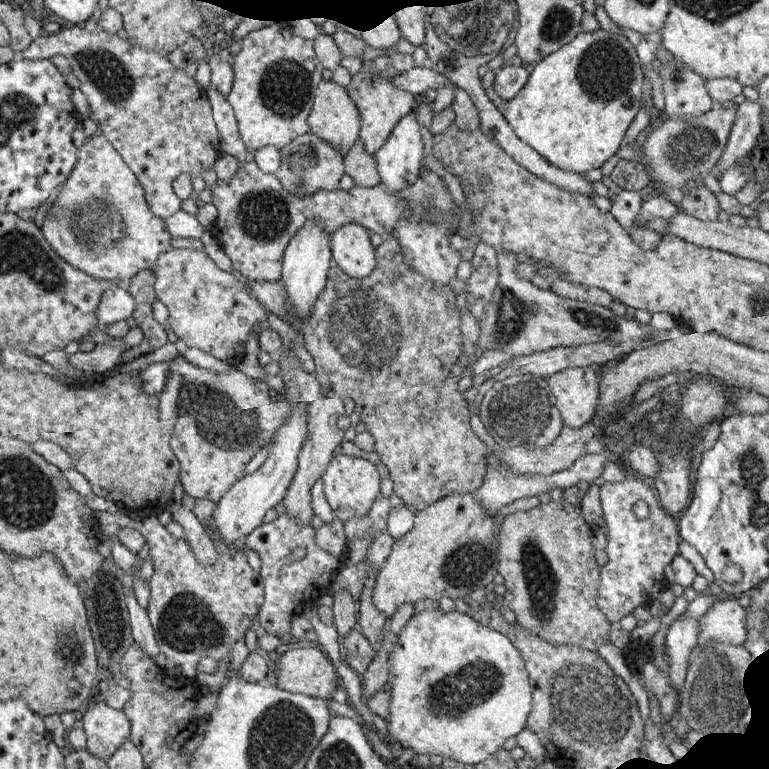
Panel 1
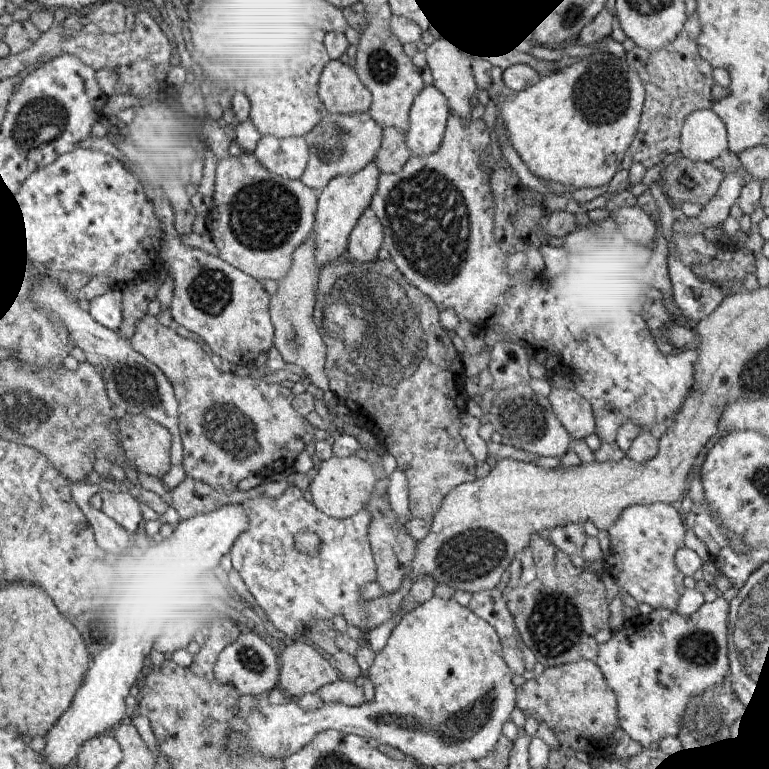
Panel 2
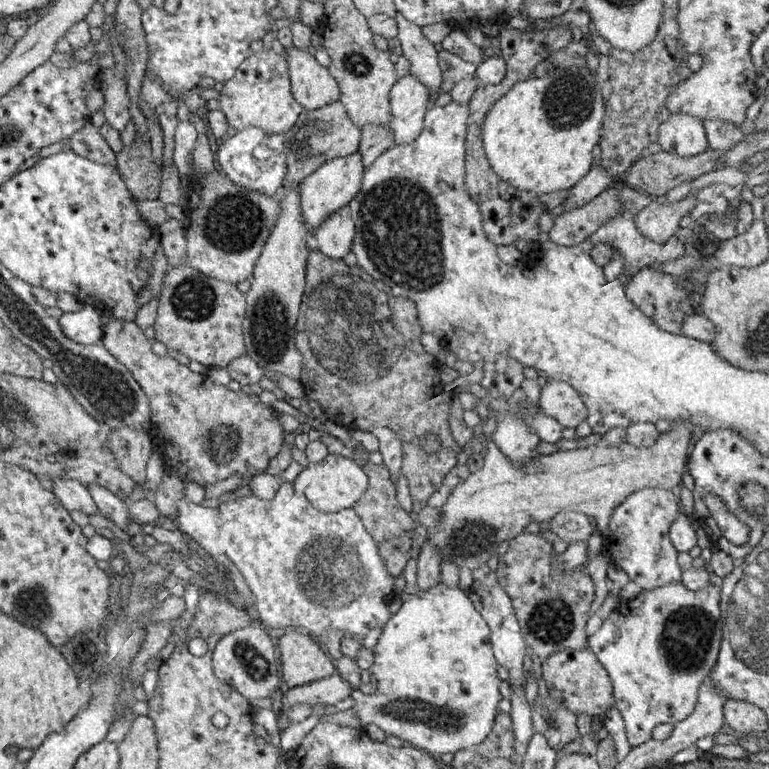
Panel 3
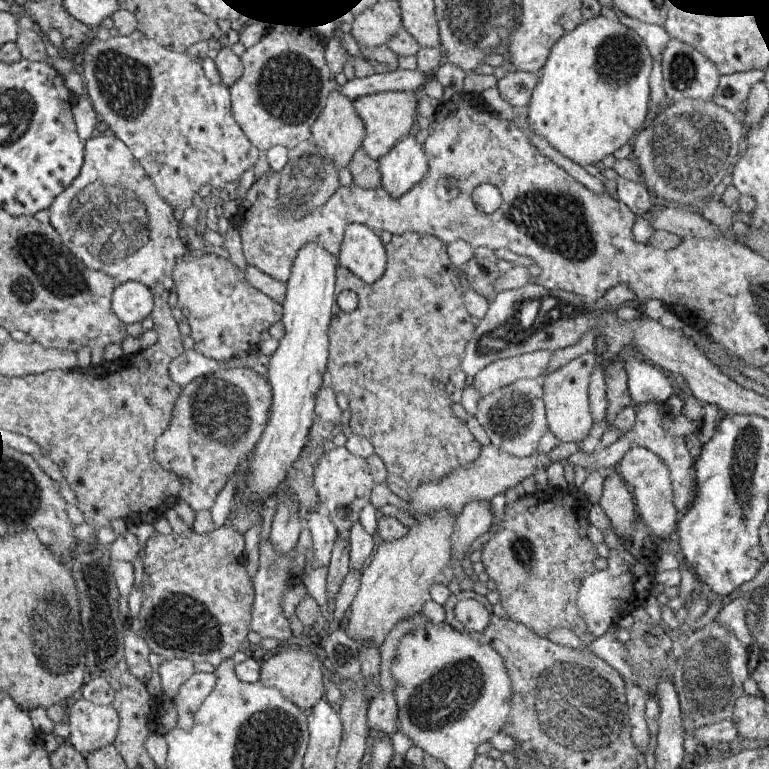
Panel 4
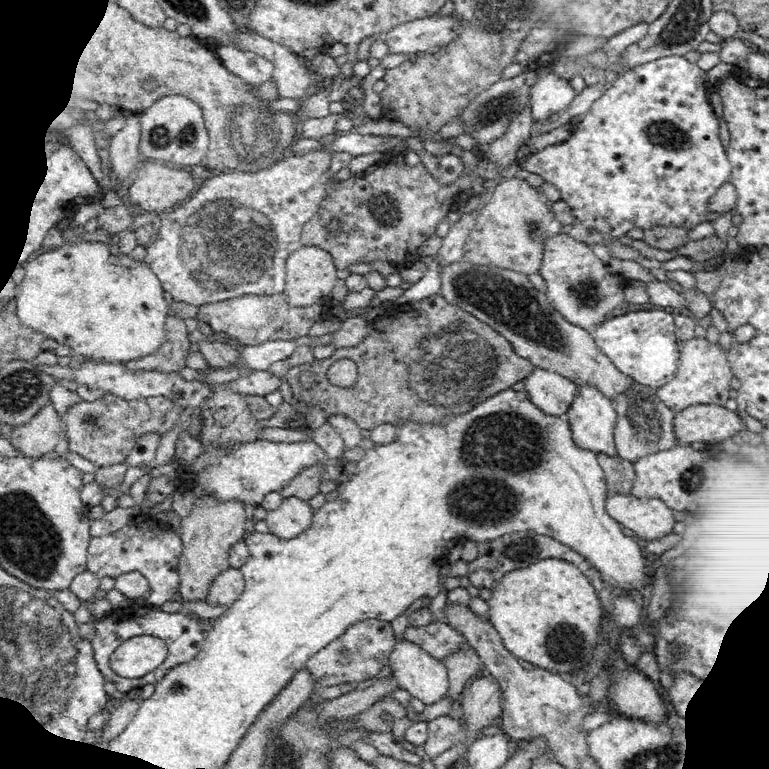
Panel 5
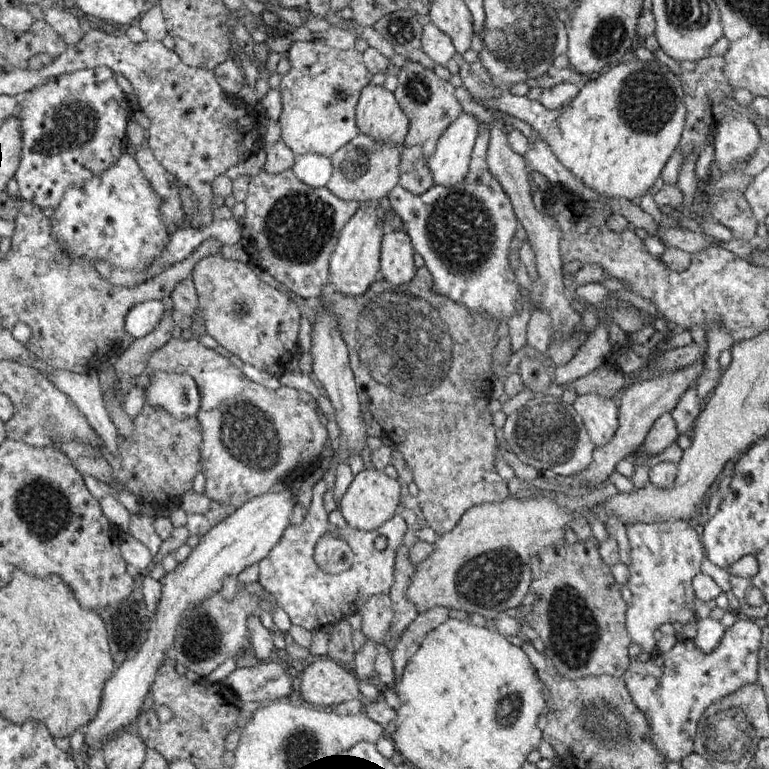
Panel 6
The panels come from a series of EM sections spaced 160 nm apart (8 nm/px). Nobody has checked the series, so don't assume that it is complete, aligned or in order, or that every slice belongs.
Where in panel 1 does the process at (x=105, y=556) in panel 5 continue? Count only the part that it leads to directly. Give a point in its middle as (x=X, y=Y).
(x=637, y=551)

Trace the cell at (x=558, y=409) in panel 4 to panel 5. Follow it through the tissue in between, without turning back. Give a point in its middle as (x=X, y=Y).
(x=293, y=515)

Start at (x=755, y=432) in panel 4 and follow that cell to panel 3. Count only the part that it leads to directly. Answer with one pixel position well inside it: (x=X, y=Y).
(x=722, y=461)

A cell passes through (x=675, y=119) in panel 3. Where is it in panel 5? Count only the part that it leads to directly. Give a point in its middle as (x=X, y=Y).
(x=487, y=754)

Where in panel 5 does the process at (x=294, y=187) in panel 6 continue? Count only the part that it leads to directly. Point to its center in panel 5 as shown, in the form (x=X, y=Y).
(x=583, y=289)

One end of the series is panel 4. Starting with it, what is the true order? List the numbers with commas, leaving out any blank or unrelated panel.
4, 1, 6, 2, 3, 5

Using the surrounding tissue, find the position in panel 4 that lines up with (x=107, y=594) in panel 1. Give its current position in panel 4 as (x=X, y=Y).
(x=98, y=595)

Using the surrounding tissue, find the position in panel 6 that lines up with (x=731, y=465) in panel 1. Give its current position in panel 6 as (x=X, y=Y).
(x=751, y=489)

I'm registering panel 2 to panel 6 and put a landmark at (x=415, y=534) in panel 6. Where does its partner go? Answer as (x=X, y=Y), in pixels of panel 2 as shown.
(x=387, y=519)

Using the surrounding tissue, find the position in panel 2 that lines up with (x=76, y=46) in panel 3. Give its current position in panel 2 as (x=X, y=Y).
(x=114, y=37)

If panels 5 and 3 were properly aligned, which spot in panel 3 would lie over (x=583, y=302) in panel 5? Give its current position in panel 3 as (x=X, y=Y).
(x=243, y=229)

